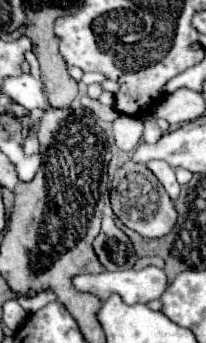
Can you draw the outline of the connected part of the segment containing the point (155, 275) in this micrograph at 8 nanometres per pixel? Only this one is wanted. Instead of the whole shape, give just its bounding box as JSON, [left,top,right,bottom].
[74,267,168,305]

